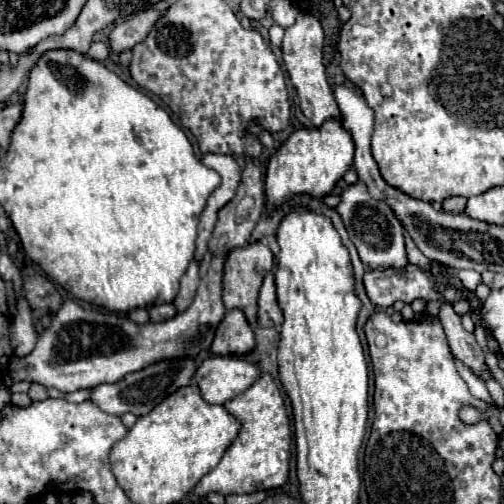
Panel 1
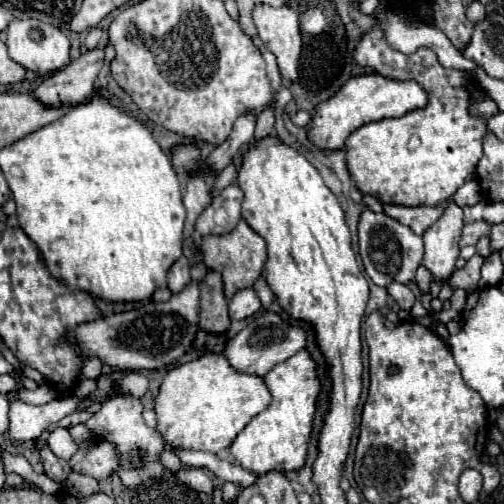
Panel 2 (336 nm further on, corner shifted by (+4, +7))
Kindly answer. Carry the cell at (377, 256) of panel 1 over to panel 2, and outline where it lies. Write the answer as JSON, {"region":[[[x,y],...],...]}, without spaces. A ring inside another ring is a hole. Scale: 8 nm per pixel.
{"region":[[[365,210],[359,220],[359,254],[365,272],[375,286],[389,286],[391,282],[409,284],[415,276],[417,266],[423,260],[423,238],[411,232],[411,228],[399,224],[387,214],[375,214]]]}

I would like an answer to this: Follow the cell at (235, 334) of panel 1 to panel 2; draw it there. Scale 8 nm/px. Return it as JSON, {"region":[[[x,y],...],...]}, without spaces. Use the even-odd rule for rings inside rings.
{"region":[[[209,270],[201,280],[201,310],[199,310],[199,326],[213,334],[223,334],[229,328],[227,300],[223,294],[223,282],[219,272]]]}

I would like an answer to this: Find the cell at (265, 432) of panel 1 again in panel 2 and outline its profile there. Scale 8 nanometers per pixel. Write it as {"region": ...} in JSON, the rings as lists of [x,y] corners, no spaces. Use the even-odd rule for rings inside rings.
{"region":[[[303,348],[283,364],[277,364],[273,370],[269,370],[265,374],[265,382],[273,400],[267,410],[251,418],[251,422],[237,434],[235,442],[231,444],[231,454],[239,466],[255,474],[265,474],[269,470],[299,470],[307,460],[317,398],[321,392],[315,360],[311,358],[309,350]]]}

